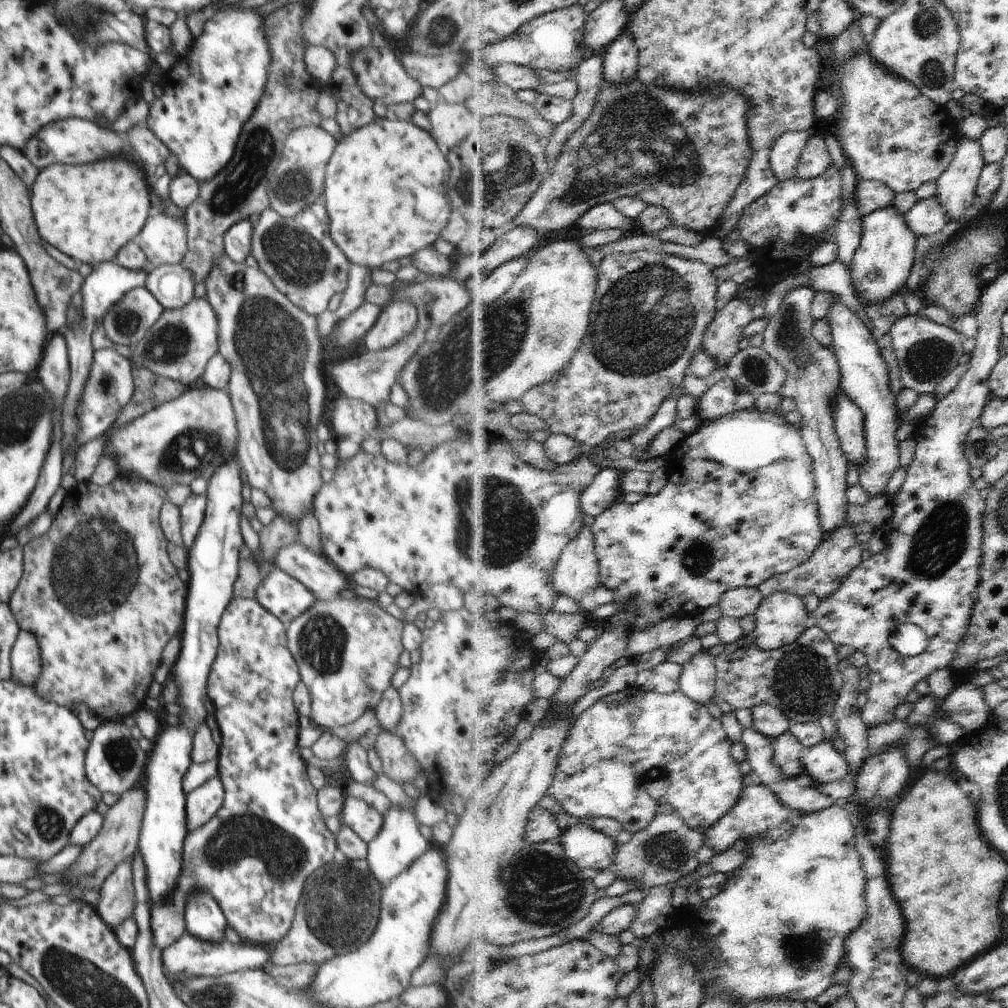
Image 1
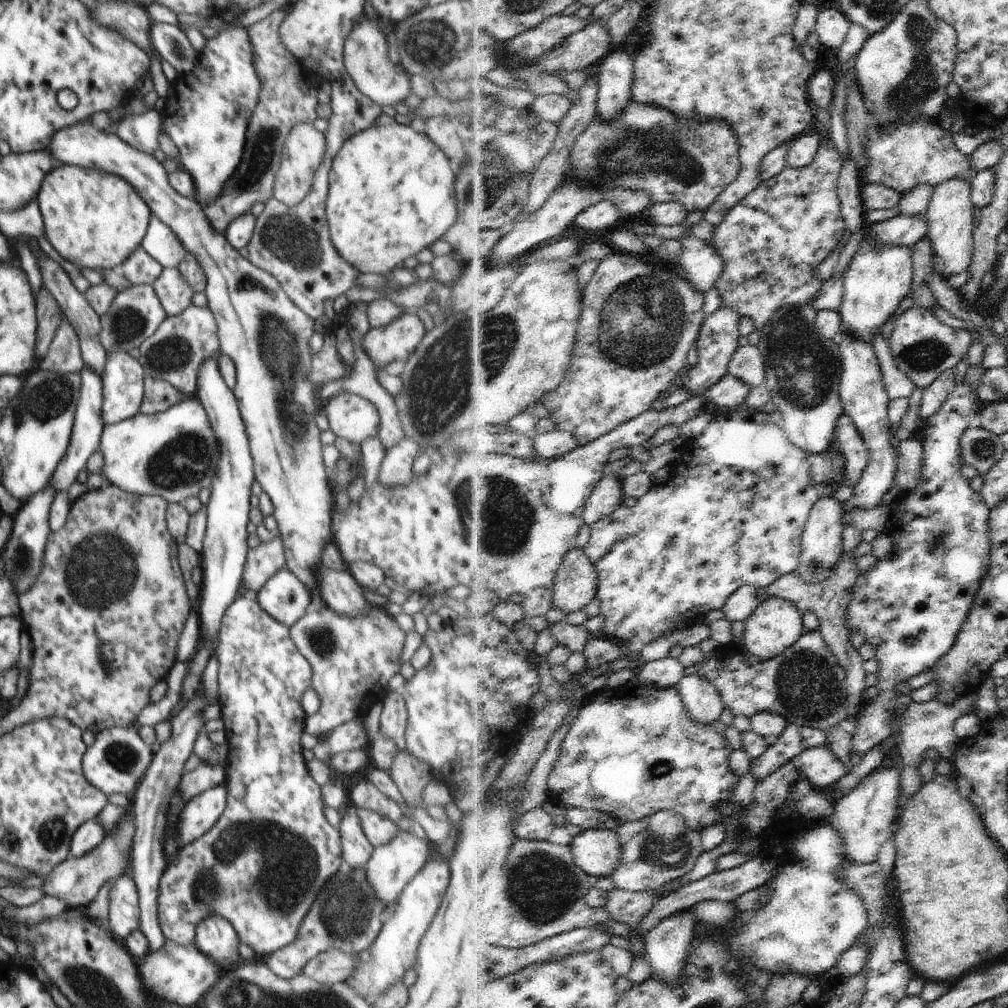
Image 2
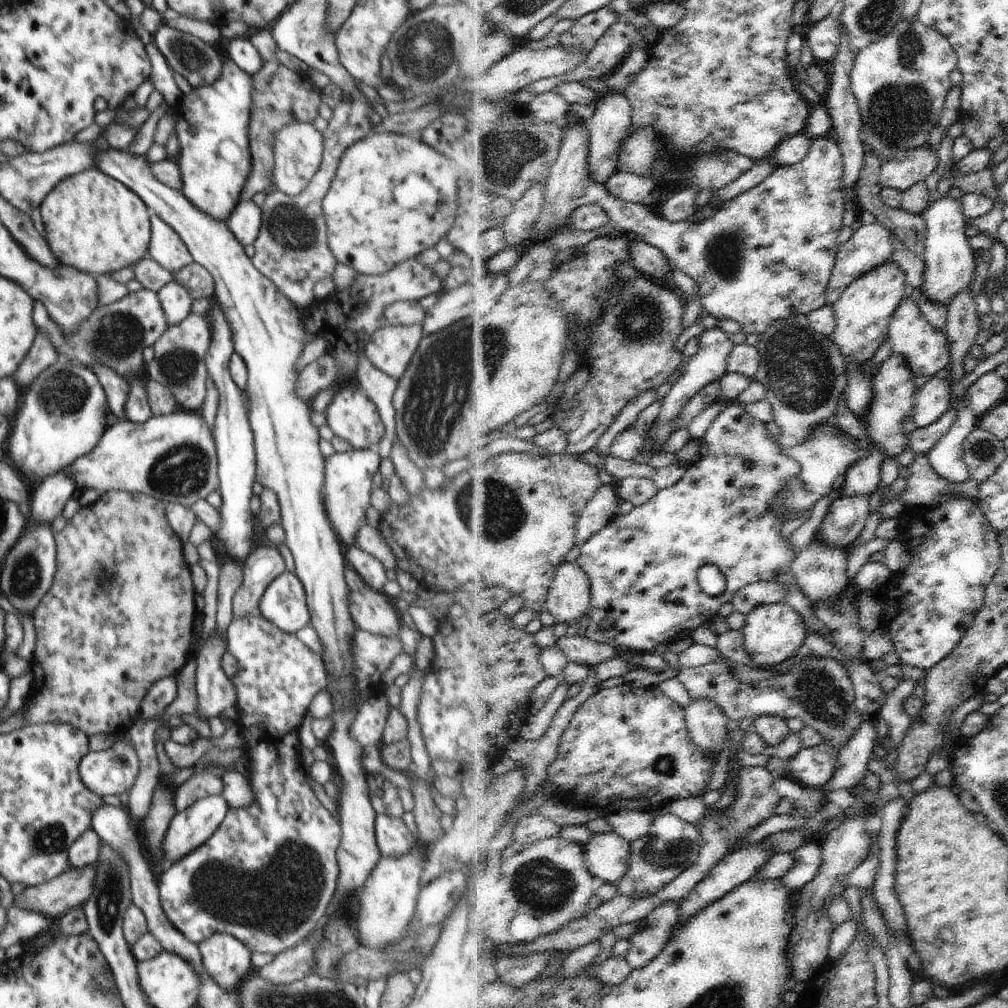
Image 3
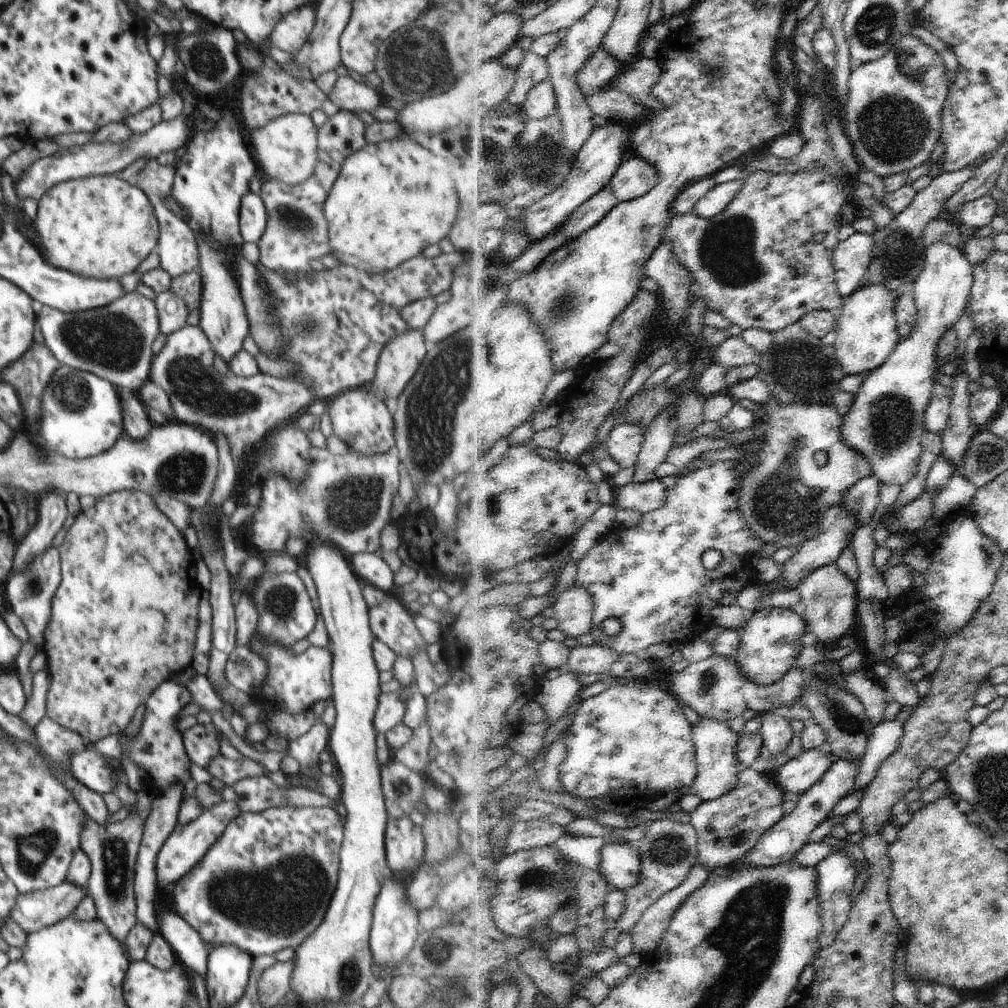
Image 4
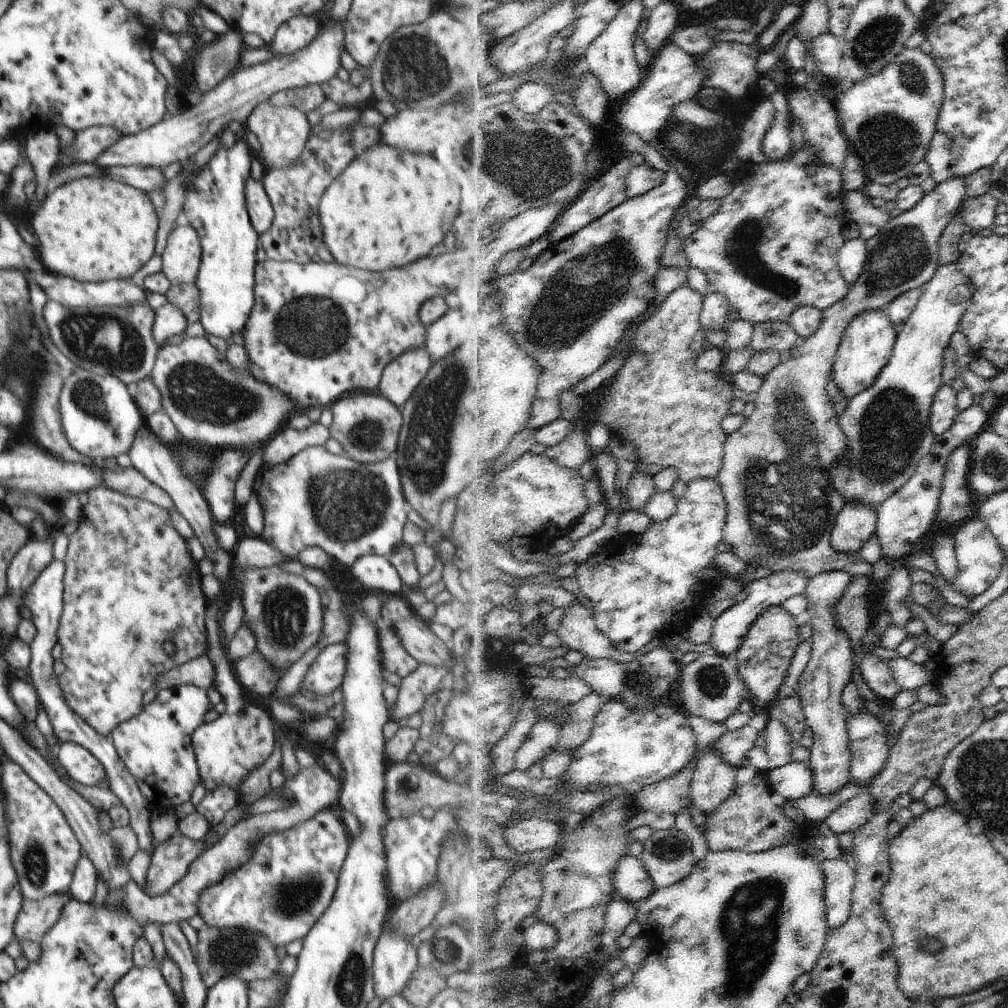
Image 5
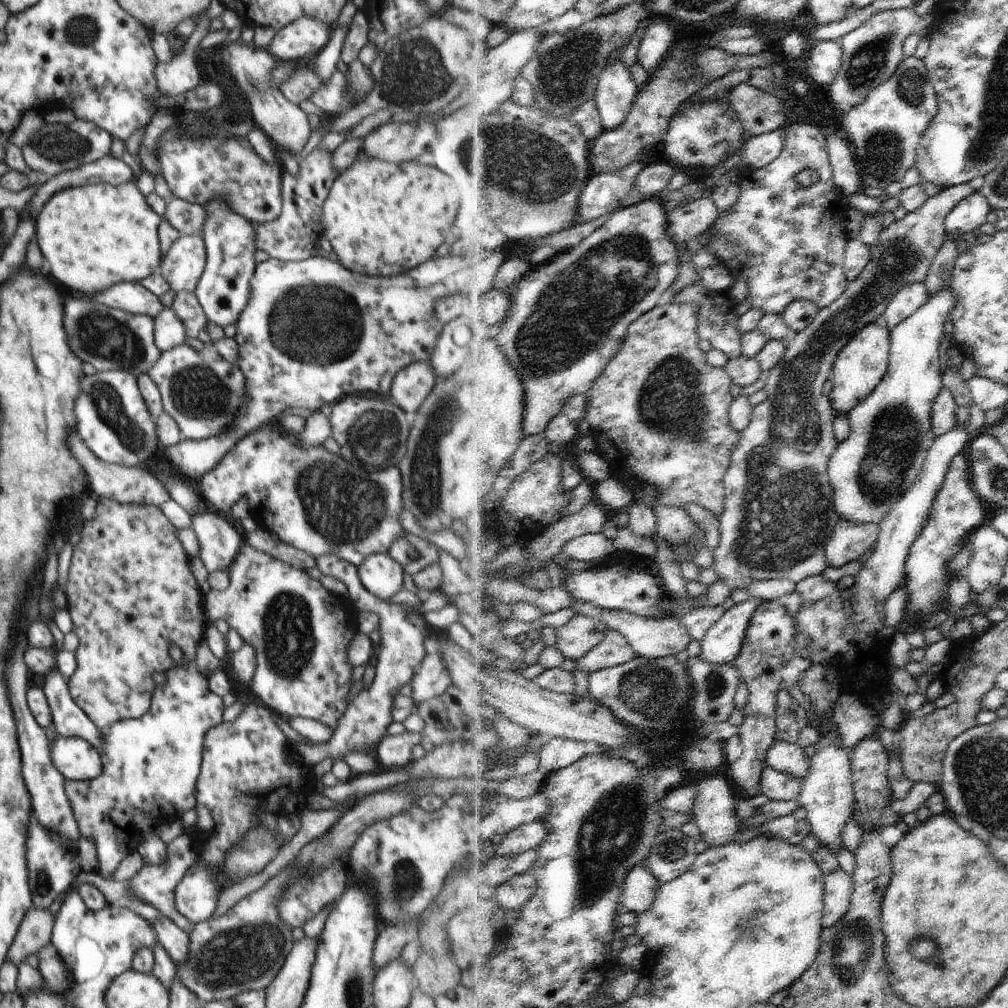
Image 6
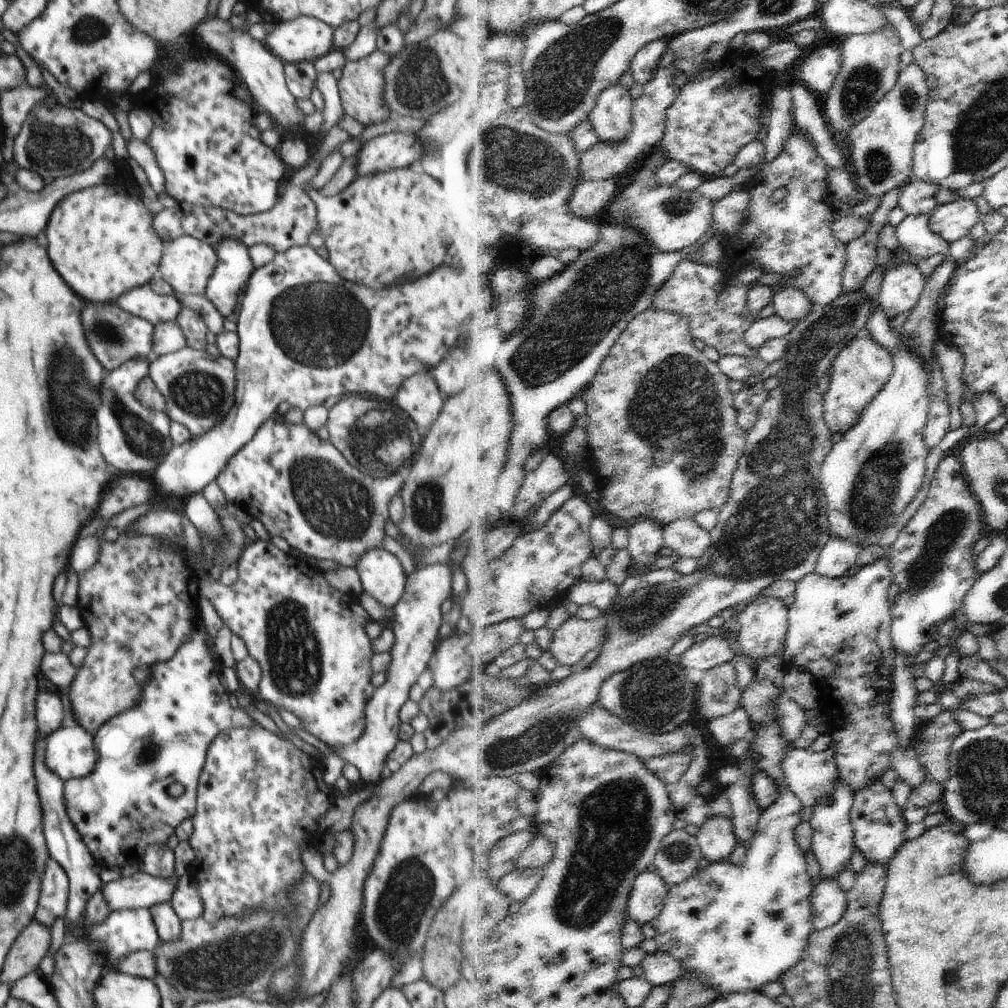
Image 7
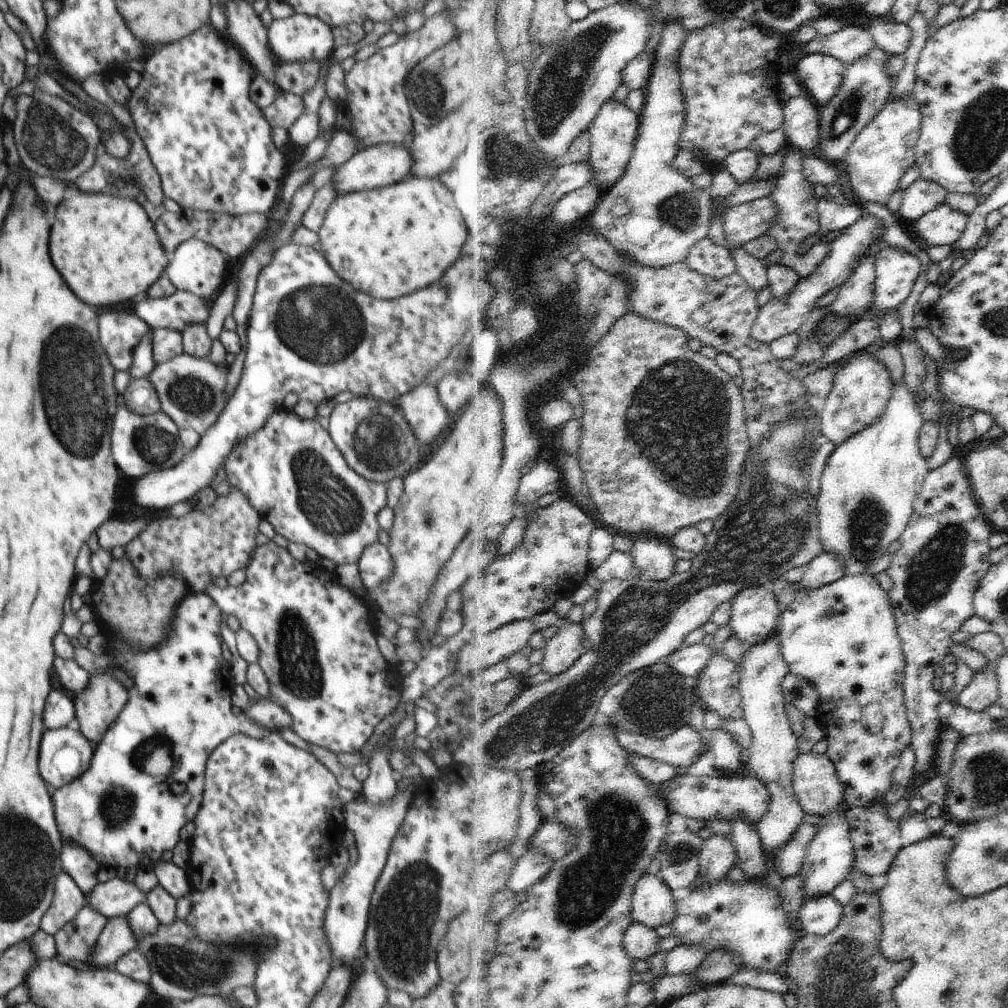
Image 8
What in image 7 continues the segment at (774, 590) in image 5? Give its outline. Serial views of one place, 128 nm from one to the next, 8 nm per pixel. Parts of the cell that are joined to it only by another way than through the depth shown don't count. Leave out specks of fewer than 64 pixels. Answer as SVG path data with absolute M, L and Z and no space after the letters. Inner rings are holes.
M736 631L728 632L728 640L710 637L705 642L691 645L678 660L686 668L699 668L706 672L718 665L729 663L736 658L736 652L729 641L730 635L737 636Z

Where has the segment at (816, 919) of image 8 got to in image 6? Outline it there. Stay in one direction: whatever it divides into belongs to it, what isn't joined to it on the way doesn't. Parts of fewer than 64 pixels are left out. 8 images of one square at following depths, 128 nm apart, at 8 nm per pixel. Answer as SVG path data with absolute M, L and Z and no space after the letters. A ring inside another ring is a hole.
M838 868L827 876L827 889L825 890L824 928L838 924L850 910L854 891L855 875L847 874Z

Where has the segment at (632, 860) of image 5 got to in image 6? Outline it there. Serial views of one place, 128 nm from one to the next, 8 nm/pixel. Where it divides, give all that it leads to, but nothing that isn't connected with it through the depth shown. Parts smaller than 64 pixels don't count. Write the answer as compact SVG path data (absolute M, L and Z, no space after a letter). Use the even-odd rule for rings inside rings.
M647 864L638 865L627 878L624 906L632 913L647 913L655 905L663 885Z

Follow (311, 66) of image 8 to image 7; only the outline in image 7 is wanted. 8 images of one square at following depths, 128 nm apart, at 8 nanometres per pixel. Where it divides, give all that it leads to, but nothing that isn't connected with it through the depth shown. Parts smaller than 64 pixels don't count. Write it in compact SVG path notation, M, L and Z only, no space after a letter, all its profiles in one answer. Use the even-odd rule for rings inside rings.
M313 61L285 63L285 81L288 90L296 100L309 99L312 88L316 86L317 70Z

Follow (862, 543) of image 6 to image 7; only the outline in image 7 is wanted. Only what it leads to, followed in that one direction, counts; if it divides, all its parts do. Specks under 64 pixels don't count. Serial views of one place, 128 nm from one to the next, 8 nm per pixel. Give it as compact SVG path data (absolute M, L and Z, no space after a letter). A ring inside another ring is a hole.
M834 537L823 550L815 572L833 579L845 577L858 562L862 549L863 545Z

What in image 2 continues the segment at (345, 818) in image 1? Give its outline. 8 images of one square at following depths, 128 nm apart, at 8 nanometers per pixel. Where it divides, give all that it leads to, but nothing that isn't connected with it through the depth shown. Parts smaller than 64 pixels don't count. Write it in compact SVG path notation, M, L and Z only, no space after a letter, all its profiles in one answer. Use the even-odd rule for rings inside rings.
M357 808L357 813L365 836L375 847L387 845L399 833L400 828L393 820L376 811Z

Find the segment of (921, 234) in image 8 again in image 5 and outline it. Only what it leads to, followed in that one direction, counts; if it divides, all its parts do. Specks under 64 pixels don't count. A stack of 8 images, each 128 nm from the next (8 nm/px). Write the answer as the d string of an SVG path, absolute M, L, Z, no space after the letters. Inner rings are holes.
M989 192L982 196L968 199L963 202L959 210L959 216L964 219L968 230L984 230L984 228L993 227L996 214L996 206L999 200L996 200Z

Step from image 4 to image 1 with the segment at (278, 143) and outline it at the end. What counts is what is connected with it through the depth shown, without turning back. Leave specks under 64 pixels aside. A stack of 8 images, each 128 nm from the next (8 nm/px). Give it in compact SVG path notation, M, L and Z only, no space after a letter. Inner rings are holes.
M318 126L296 128L285 141L282 158L268 180L269 208L276 210L282 218L294 218L312 206L323 195L326 166L334 153L334 146L337 141Z

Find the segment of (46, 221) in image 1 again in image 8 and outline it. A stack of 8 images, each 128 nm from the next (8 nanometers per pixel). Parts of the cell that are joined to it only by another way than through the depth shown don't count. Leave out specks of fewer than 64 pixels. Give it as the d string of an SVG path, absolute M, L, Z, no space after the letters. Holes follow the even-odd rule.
M69 187L66 200L56 208L56 222L50 232L50 256L70 290L91 307L116 306L126 300L146 296L147 290L162 276L168 266L166 252L155 231L155 226L144 208L132 199L102 193L85 193Z

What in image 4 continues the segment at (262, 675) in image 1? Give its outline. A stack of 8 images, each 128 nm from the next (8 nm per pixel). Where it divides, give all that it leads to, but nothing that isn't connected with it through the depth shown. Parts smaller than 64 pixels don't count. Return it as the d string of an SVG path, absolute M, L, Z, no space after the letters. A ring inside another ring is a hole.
M257 632L247 645L249 649L261 654L269 664L269 675L264 682L263 692L265 700L276 699L277 707L297 713L310 709L320 700L330 700L333 695L331 681L331 668L333 667L333 656L328 647L310 647L303 654L292 654L290 647L282 647L267 639L262 639ZM274 807L259 813L241 812L224 831L224 834L210 847L206 856L192 869L184 879L173 885L168 892L172 910L180 915L186 923L193 926L202 937L205 943L235 945L242 951L246 951L252 957L271 955L280 952L284 948L295 949L302 941L316 930L318 924L324 920L324 914L328 910L328 904L332 900L334 888L336 888L336 874L338 874L338 854L342 842L342 822L340 816L336 814L334 808L328 807L308 807L308 808L288 808Z

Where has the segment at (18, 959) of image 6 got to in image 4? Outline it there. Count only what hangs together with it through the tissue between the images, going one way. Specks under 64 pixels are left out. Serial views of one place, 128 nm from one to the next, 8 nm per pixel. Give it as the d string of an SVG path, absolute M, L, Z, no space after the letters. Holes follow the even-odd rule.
M67 880L51 889L19 893L10 918L29 935L74 913L85 895Z

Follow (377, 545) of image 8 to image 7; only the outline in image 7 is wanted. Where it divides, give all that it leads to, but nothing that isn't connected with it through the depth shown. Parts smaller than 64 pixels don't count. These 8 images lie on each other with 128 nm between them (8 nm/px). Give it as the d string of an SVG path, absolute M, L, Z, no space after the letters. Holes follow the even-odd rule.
M382 547L367 550L359 558L355 568L358 571L364 592L366 591L368 594L374 596L386 608L393 607L400 600L402 593L408 585L407 575L404 573L404 568L396 555L393 555Z

